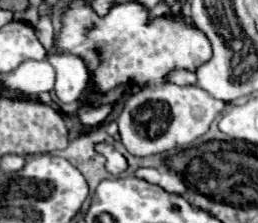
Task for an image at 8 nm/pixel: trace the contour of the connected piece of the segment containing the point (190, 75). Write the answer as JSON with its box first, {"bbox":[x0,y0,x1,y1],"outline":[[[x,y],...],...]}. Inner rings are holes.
{"bbox":[167,71,197,85],"outline":[[[173,71],[167,75],[167,81],[175,85],[197,85],[197,77],[193,71]]]}

